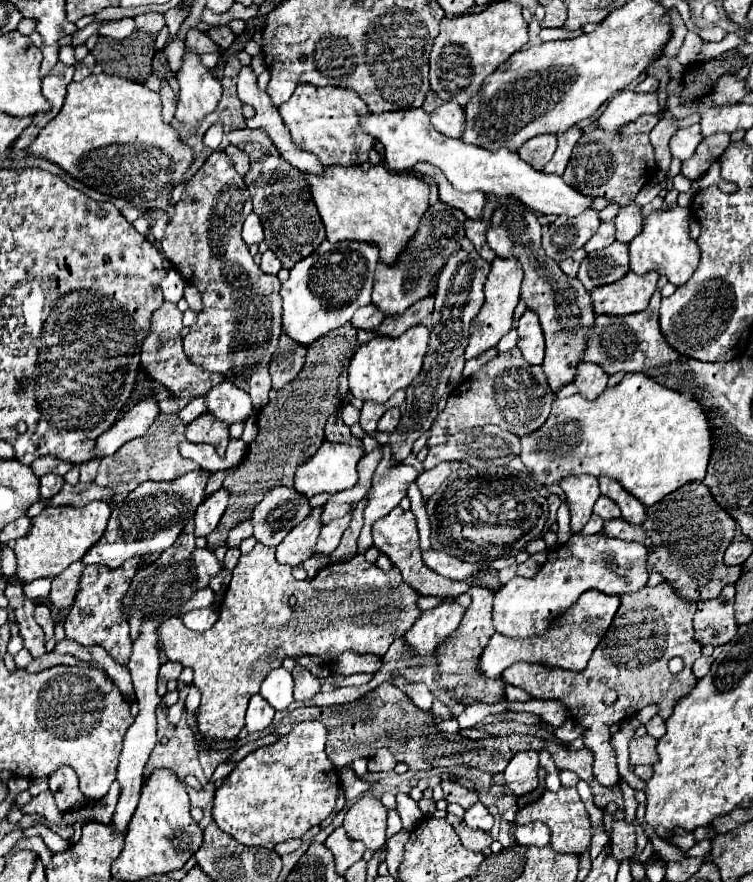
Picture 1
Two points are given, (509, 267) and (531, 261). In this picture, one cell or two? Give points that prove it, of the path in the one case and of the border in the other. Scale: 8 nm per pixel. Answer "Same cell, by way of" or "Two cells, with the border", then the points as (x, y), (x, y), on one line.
Two cells, with the border (496, 257), (507, 258), (510, 256), (515, 256), (522, 263), (522, 268), (524, 269), (524, 277), (521, 283), (521, 301)

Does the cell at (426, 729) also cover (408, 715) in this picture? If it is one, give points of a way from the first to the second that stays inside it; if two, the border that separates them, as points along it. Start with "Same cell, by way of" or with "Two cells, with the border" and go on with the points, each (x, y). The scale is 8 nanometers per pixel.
Same cell, by way of (415, 727)

